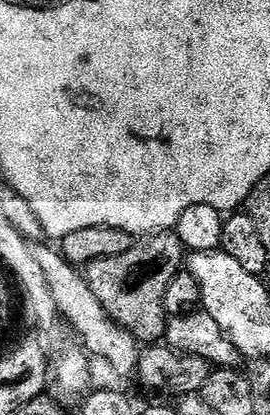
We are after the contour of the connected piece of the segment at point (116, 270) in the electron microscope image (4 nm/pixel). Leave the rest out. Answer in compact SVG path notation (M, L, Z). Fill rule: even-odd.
M174 229L170 230L156 230L153 234L144 234L142 236L136 237L134 241L132 241L131 247L129 248L129 252L121 252L117 256L109 256L106 255L104 258L95 259L92 262L88 263L85 266L85 277L87 279L87 283L89 284L89 288L93 288L93 296L97 296L97 300L101 300L101 304L105 308L107 312L109 312L109 316L114 322L121 324L123 328L125 328L129 333L131 333L135 341L140 344L155 344L160 341L166 335L167 332L167 320L169 317L168 311L165 309L163 304L163 297L167 294L167 289L169 288L169 284L172 282L176 276L179 275L179 271L184 269L185 266L185 247L183 245L183 241L179 239L179 235L175 233Z

